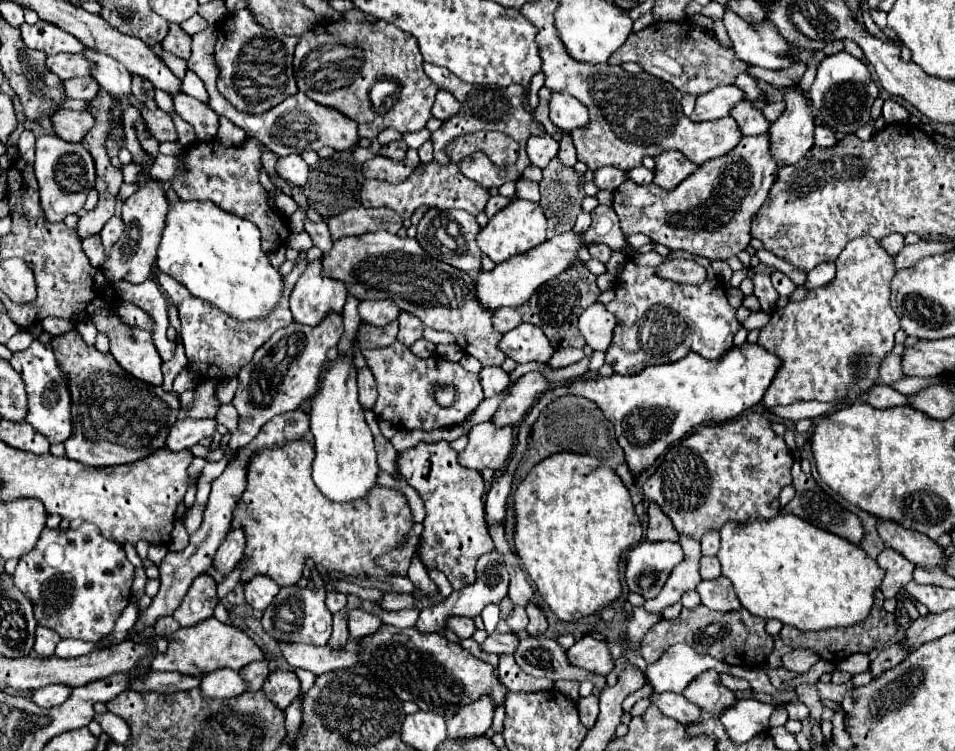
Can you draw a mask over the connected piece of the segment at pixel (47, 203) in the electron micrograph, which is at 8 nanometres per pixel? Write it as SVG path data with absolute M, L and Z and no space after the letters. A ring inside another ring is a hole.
M38 136L36 138L36 160L34 160L34 172L40 186L40 202L46 218L50 222L62 222L68 214L78 212L90 188L94 186L94 160L90 158L90 152L82 144L66 142L58 136Z

